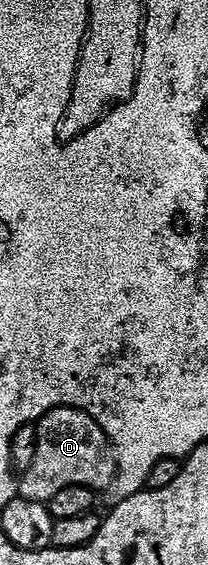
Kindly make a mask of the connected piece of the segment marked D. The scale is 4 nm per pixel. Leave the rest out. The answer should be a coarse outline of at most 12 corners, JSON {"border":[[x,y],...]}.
{"border":[[89,413],[38,420],[22,498],[73,485],[110,488],[115,448]]}

